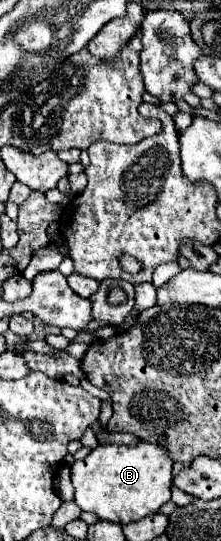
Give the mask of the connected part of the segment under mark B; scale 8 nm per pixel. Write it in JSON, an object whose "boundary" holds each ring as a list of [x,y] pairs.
{"boundary":[[[140,440],[130,446],[104,444],[94,448],[84,460],[76,460],[70,468],[74,484],[74,500],[84,512],[98,514],[100,520],[128,524],[158,512],[170,500],[172,458],[162,444]]]}

